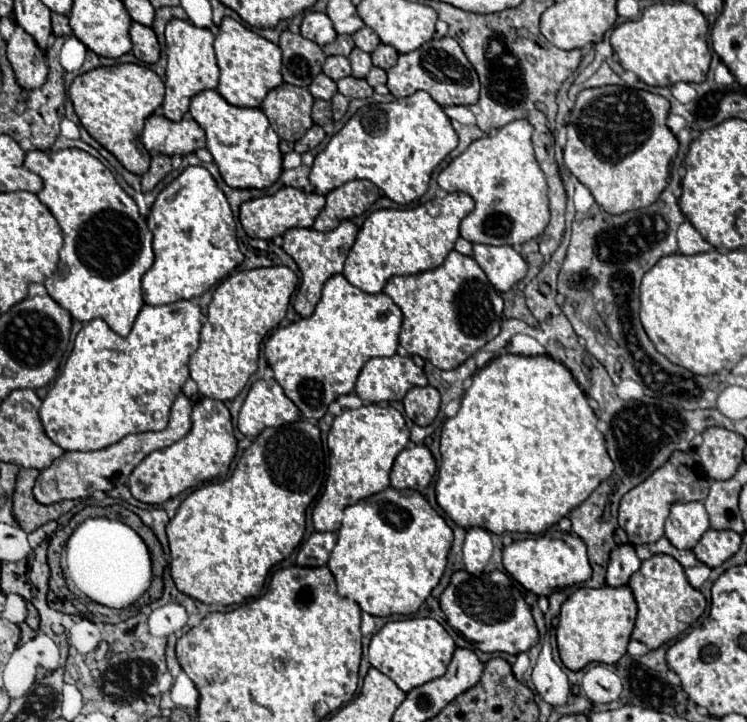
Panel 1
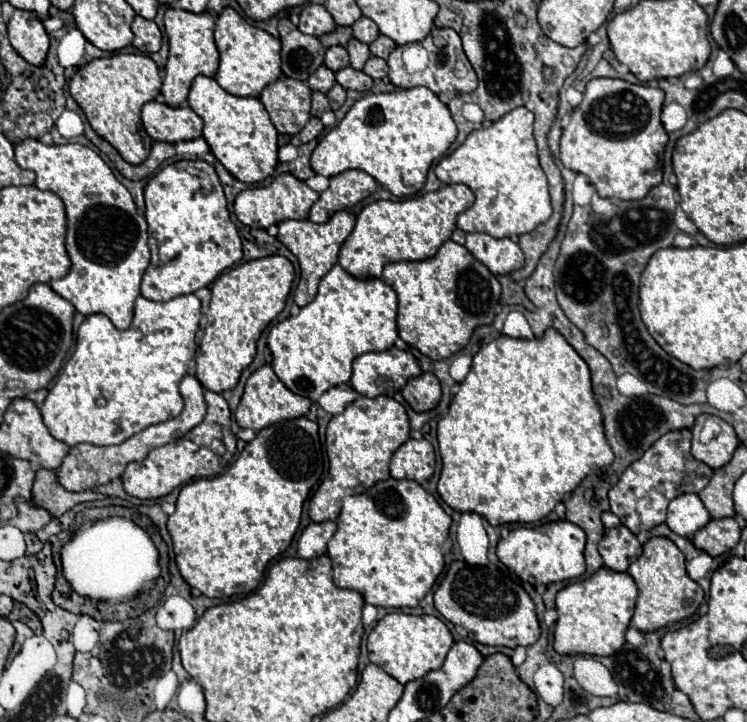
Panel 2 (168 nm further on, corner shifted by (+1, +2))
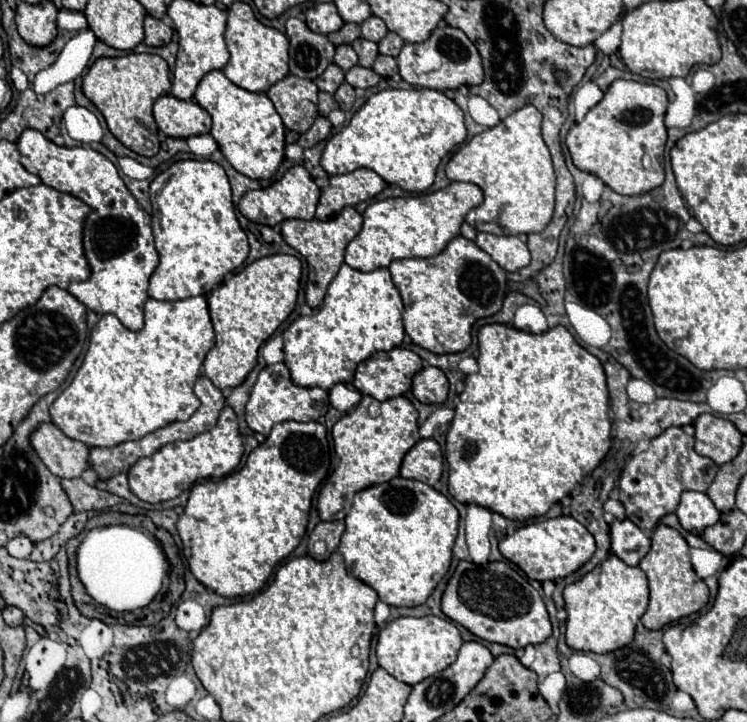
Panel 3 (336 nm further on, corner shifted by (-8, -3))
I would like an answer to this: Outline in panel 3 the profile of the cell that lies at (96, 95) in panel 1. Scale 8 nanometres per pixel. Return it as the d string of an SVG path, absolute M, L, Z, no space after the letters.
M129 53L113 59L97 59L83 77L85 97L103 113L109 131L127 149L143 157L153 157L159 151L159 129L153 119L153 103L171 89L169 67L165 59L151 53Z

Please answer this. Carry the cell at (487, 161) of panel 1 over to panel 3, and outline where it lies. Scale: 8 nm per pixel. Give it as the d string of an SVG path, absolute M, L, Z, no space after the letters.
M533 105L517 109L499 125L459 147L445 173L451 181L475 183L483 191L485 201L465 217L475 231L493 235L541 233L553 217L555 173L549 149L541 139L541 113Z

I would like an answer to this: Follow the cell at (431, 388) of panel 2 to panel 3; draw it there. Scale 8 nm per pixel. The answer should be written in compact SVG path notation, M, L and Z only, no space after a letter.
M425 365L415 377L413 377L413 395L421 403L429 405L443 405L447 401L449 383L441 369Z

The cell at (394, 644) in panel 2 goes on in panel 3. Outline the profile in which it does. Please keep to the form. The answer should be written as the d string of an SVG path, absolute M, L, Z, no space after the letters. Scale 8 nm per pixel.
M433 615L399 617L399 619L391 621L379 633L377 661L395 679L399 679L407 685L417 685L423 679L447 669L457 659L457 651L461 645L463 645L463 639L459 635L459 629L447 619L439 619Z

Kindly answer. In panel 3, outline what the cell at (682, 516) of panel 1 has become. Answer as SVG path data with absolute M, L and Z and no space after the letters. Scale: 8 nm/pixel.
M685 491L675 513L679 517L681 527L695 535L701 535L709 525L715 525L721 517L713 501L699 491Z

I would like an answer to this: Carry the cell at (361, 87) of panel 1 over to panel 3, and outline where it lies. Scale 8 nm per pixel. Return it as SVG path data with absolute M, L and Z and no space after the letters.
M355 65L353 69L349 69L349 71L345 73L345 81L347 81L349 85L353 85L355 89L357 89L357 87L359 87L359 89L369 89L369 87L377 85L379 79L381 79L381 77L379 77L373 69L365 69L365 67L361 67L361 65Z

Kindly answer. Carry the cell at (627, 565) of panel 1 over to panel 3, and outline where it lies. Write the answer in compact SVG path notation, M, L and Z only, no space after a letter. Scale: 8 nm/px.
M629 519L611 523L611 553L621 561L637 567L649 549L651 539L645 537L645 533L637 529L637 525L633 525Z

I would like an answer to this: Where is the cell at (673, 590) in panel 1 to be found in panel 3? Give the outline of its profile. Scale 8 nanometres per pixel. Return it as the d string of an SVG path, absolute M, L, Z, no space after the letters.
M657 525L651 539L651 551L641 559L639 567L645 571L649 585L649 605L645 615L641 617L641 623L645 625L645 629L657 631L681 617L687 617L707 607L709 589L693 571L689 545L679 531L667 525Z

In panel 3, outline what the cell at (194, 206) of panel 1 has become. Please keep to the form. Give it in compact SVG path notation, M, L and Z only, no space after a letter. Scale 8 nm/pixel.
M207 159L173 163L153 179L151 205L159 267L151 275L149 297L159 301L181 301L207 295L245 263L249 243L237 221L231 185L221 165Z

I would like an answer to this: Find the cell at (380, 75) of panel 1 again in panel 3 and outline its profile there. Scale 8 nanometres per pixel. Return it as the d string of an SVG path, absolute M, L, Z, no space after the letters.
M379 55L377 61L373 63L373 71L381 77L393 77L397 73L397 61L393 57L385 57L385 55Z

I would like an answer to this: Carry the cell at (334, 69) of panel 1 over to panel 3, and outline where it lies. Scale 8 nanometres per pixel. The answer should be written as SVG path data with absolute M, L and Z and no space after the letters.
M339 45L335 51L335 65L339 65L343 71L349 71L357 65L357 53L351 45Z

